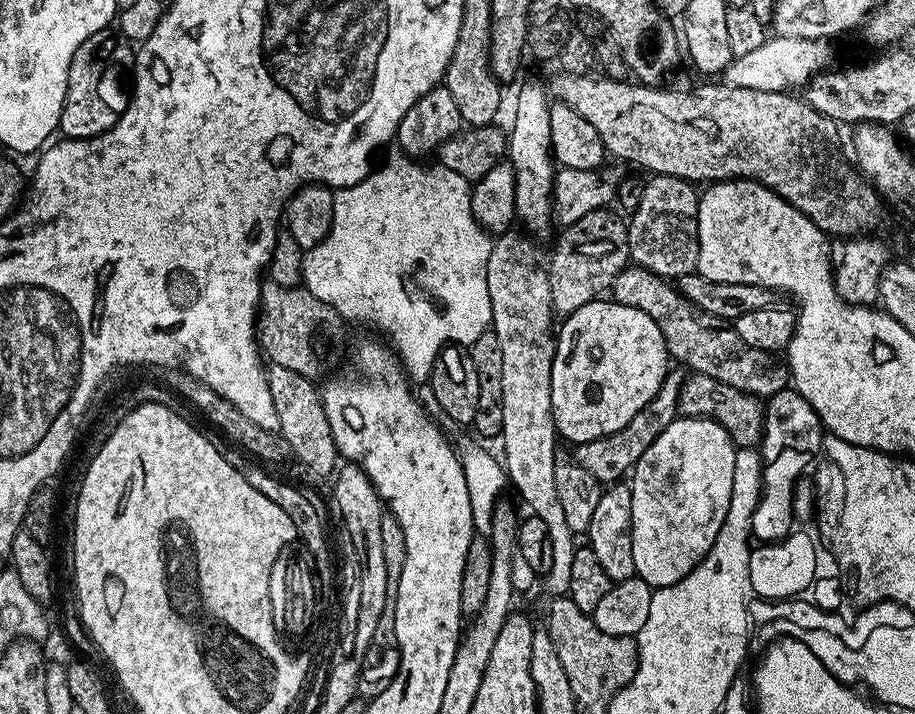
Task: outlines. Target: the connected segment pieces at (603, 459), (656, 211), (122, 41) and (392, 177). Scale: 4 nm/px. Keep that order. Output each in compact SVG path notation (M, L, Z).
M680 370L669 371L658 394L654 394L654 398L650 398L650 402L646 402L646 406L642 406L642 410L638 410L638 414L634 414L632 421L626 426L622 426L622 430L598 438L594 442L581 444L575 449L574 459L583 468L590 470L590 474L594 474L594 478L600 481L601 485L607 486L613 482L623 481L636 467L638 458L642 458L642 454L646 454L646 450L650 450L654 438L658 438L658 434L662 434L662 430L666 430L666 426L670 426L677 420L680 410L680 391L686 376L683 371L680 371L681 373L676 371Z
M653 175L649 180L652 181L644 184L642 202L638 202L636 211L631 213L630 219L627 221L628 251L631 263L665 278L688 276L691 272L696 271L700 253L700 243L696 237L700 196L692 189L695 187L689 181L679 180L677 176Z
M107 27L98 34L90 34L90 38L78 46L70 62L68 89L60 115L59 131L67 139L81 140L100 136L114 127L120 115L128 108L135 66L133 41L124 37L119 30Z
M393 150L384 165L369 172L368 177L349 188L337 188L334 192L334 222L330 226L330 234L318 246L307 249L304 253L303 287L308 289L314 298L322 298L339 314L341 321L357 320L360 324L369 324L380 332L389 336L391 347L400 358L404 371L410 377L411 383L427 385L432 378L432 367L436 355L446 344L471 346L475 340L482 338L482 334L492 326L492 311L490 310L490 290L486 286L486 262L490 258L493 237L480 227L474 218L472 209L472 184L462 174L454 174L454 170L433 166L423 168L423 163L413 157L405 156L399 150Z

